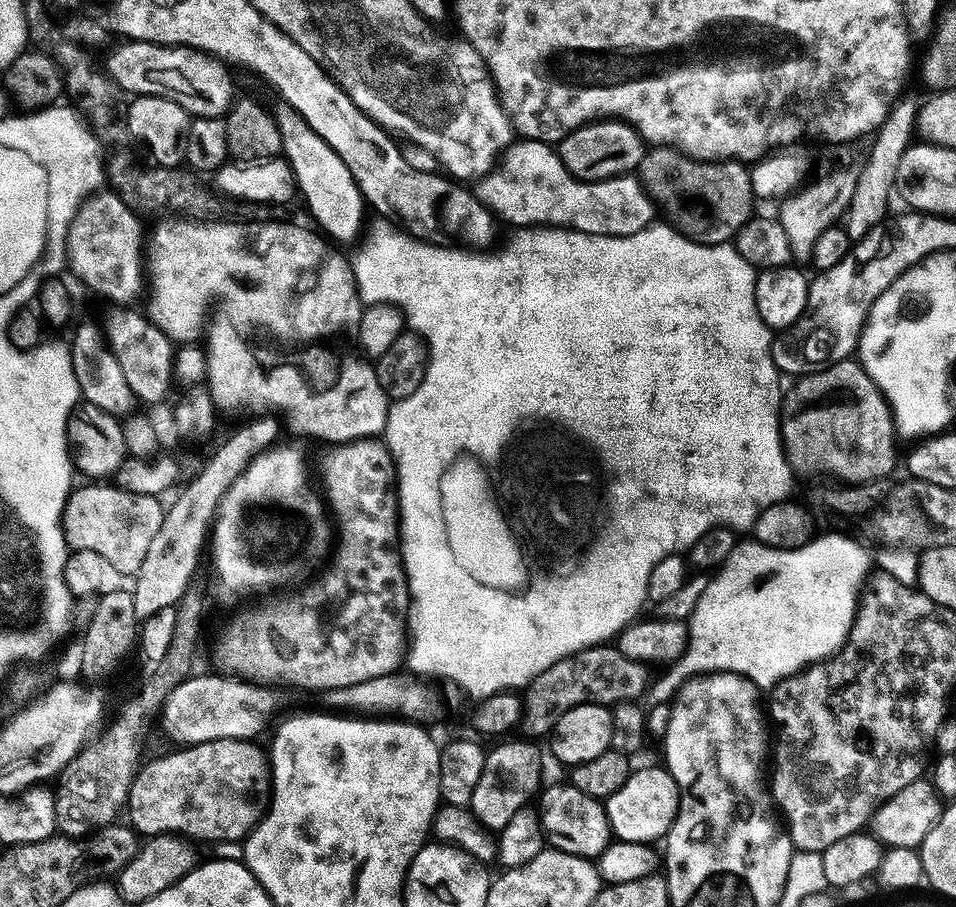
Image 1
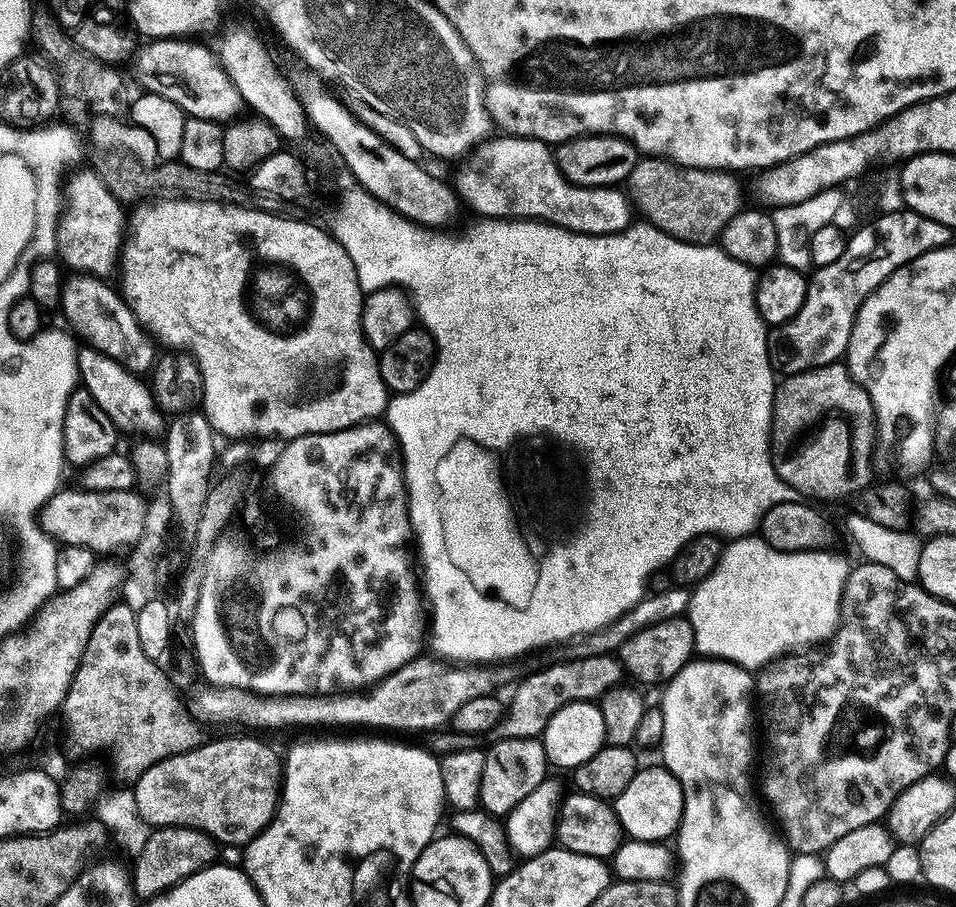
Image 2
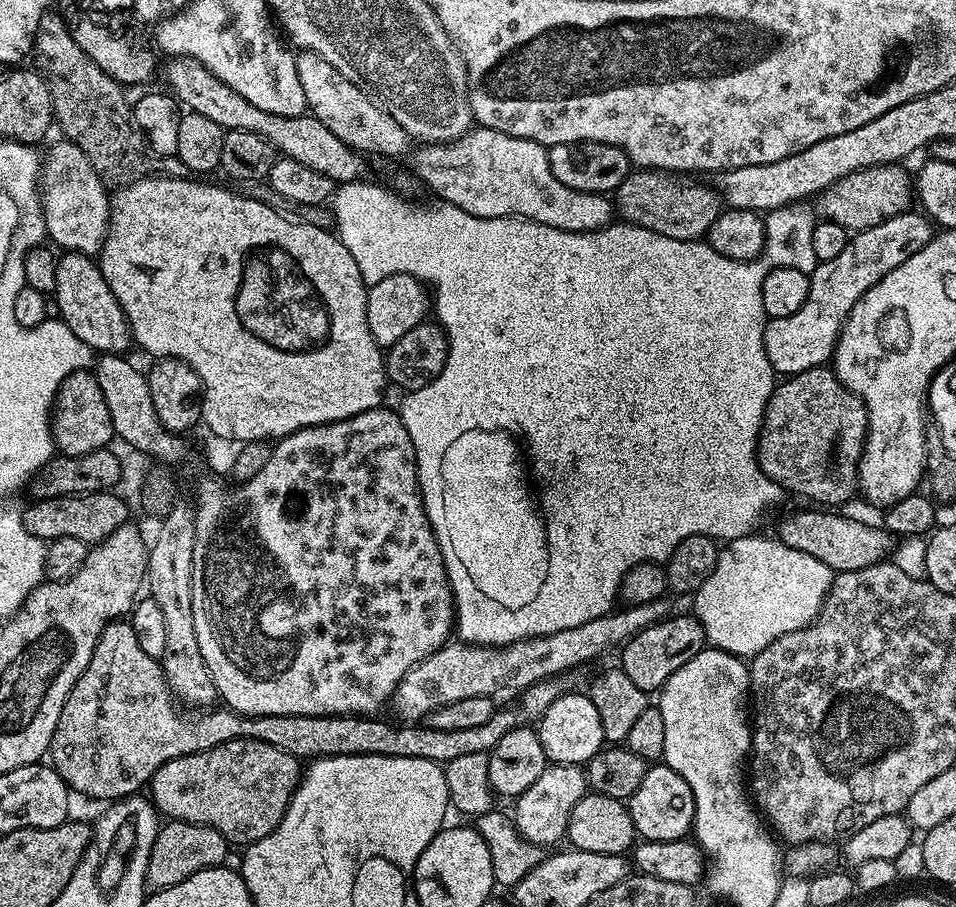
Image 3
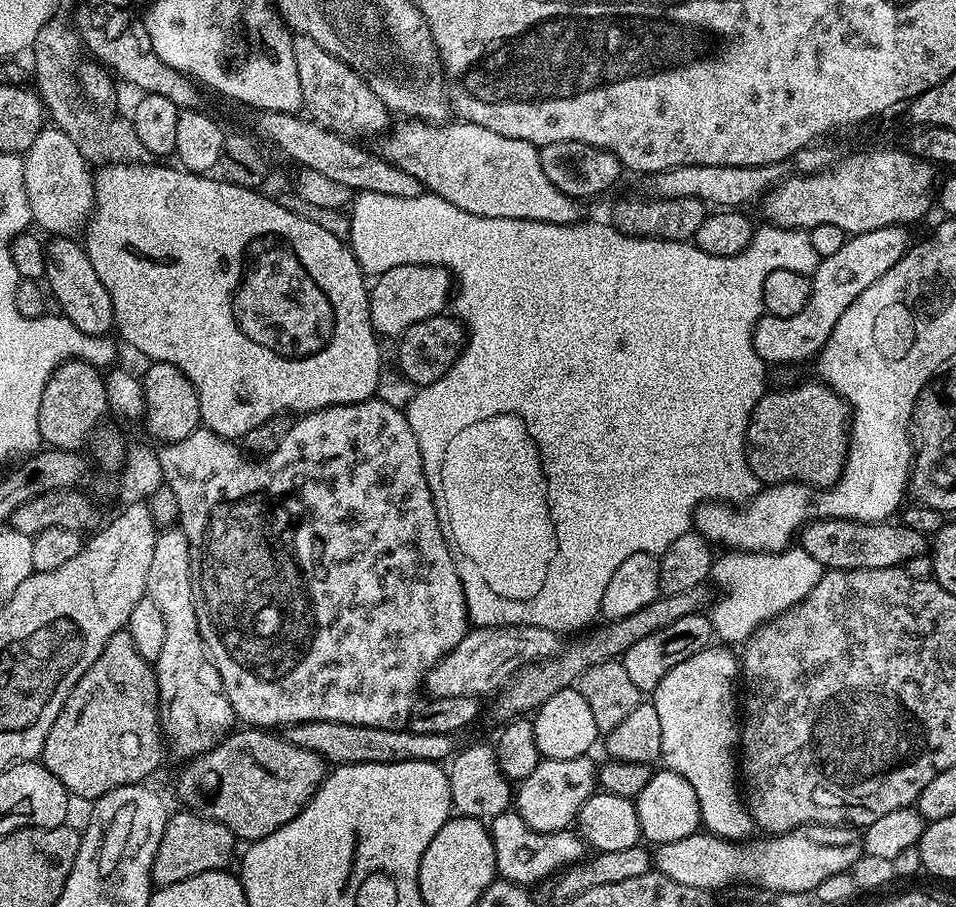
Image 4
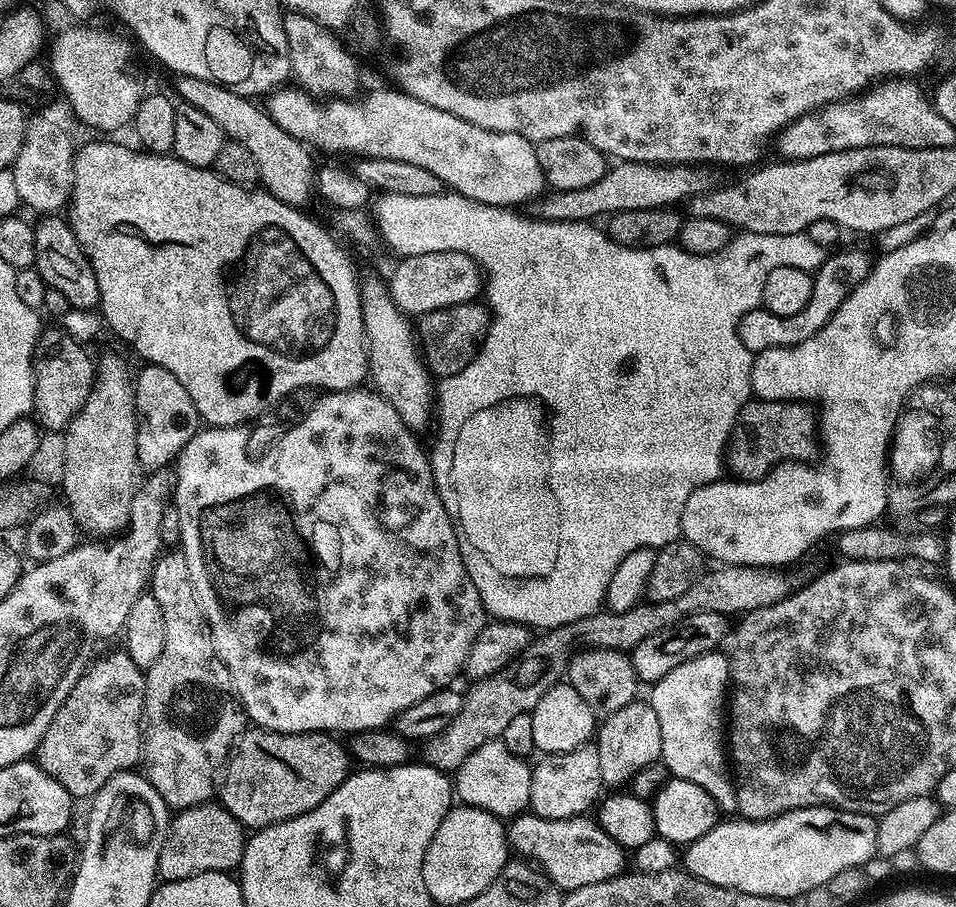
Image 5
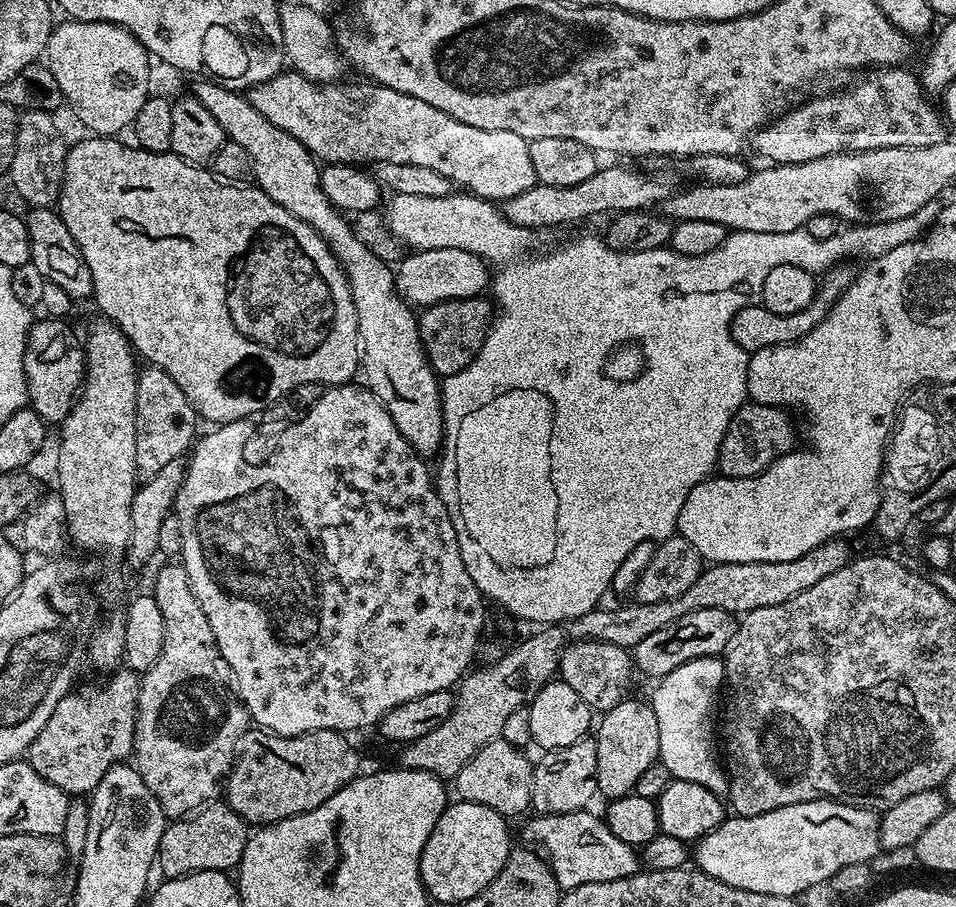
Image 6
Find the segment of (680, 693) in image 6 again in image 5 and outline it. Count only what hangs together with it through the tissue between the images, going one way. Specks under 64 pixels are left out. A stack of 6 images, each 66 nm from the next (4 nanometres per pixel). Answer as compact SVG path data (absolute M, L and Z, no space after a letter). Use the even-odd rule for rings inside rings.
M723 651L707 652L701 656L682 662L682 666L674 666L670 674L666 674L651 685L650 703L654 714L658 714L658 726L662 726L662 750L660 760L668 767L675 779L694 782L694 786L702 786L706 794L712 796L717 809L732 814L736 812L736 786L730 775L730 756L726 751L726 697L730 692L730 660Z

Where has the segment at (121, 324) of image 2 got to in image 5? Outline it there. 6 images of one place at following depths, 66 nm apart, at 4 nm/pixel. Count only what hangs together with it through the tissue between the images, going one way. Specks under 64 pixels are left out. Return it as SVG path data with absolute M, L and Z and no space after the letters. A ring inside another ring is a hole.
M48 214L35 221L34 250L37 274L44 279L49 288L58 290L66 298L72 310L92 310L100 303L98 278L94 278L94 270L82 250L78 238L74 234L71 223L63 220L63 215Z

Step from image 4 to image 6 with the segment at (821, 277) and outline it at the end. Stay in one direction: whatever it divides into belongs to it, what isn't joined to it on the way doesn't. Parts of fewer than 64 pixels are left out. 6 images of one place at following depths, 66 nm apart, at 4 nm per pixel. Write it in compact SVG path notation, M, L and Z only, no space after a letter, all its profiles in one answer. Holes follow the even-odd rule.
M848 262L835 264L827 269L825 280L821 279L818 284L816 297L812 304L806 306L806 310L798 310L798 314L774 314L764 308L763 303L753 302L746 305L732 319L732 337L738 346L742 346L745 352L751 354L762 350L766 346L778 346L779 344L793 344L798 338L810 334L818 322L822 322L828 316L828 311L838 302L840 295L856 280L857 269Z

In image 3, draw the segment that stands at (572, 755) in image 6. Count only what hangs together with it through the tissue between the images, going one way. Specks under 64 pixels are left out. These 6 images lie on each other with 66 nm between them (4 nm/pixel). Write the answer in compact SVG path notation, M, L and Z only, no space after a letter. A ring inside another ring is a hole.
M549 763L548 767L542 770L542 775L532 783L530 790L515 797L516 829L522 834L522 838L526 838L530 843L545 850L549 849L550 844L556 844L567 837L570 810L574 810L574 806L578 806L580 799L588 793L586 774L581 765Z

